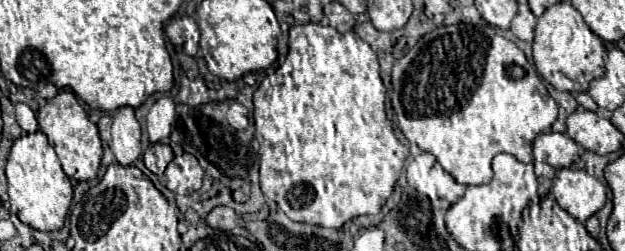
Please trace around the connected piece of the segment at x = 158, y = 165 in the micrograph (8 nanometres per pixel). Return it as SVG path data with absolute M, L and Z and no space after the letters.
M150 144L148 150L144 152L144 166L154 172L156 176L164 176L166 166L172 162L174 154L168 144Z

